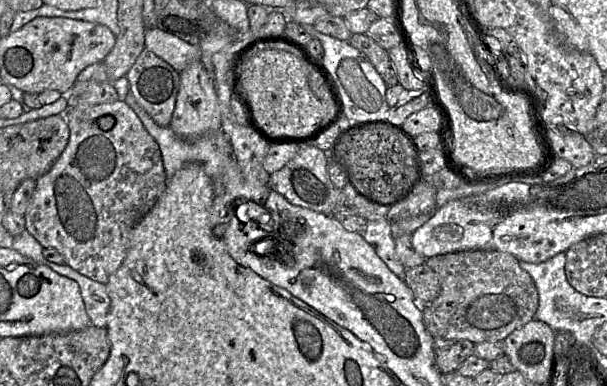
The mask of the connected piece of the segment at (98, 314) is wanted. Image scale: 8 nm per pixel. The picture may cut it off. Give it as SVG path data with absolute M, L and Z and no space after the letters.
M47 261L46 266L57 274L74 280L79 285L91 325L106 329L110 309L110 298L106 285L80 274L68 265L56 265Z

